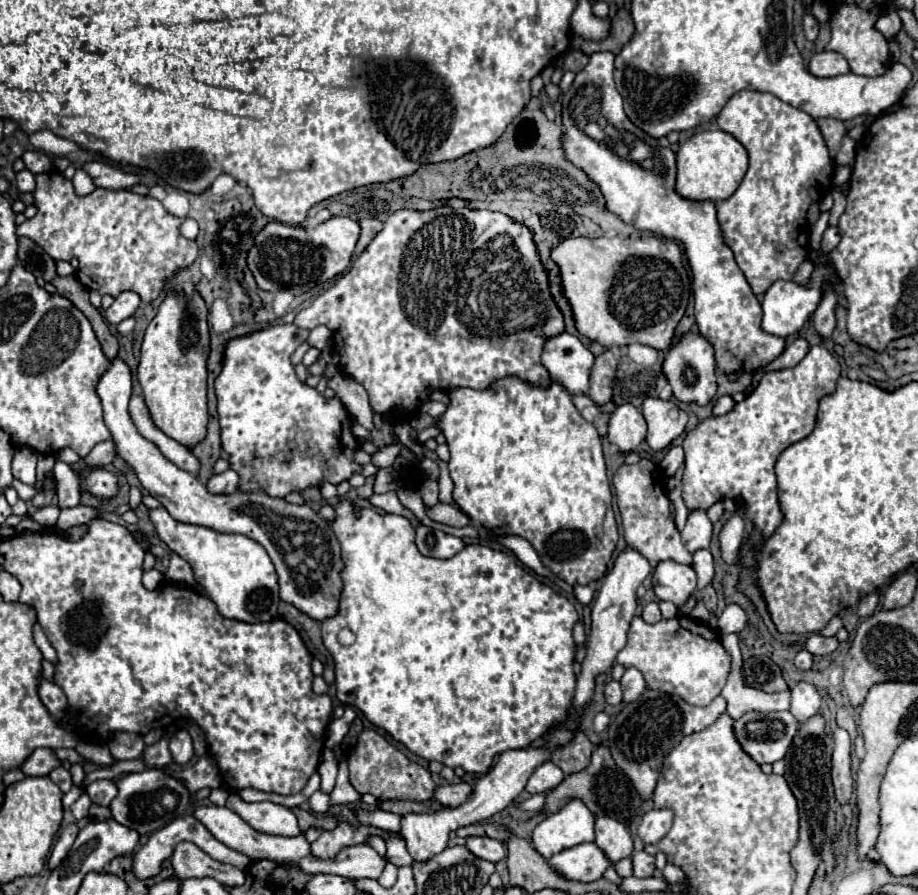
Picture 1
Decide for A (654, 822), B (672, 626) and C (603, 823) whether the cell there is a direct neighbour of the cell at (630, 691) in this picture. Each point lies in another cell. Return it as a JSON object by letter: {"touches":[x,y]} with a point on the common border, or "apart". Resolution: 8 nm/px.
{"A":"apart","B":{"touches":[639,672]},"C":"apart"}

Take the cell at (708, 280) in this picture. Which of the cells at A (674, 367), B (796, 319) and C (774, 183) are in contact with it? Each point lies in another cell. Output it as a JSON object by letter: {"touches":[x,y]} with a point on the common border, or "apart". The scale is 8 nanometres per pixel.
{"A":{"touches":[712,345]},"B":{"touches":[763,330]},"C":{"touches":[731,251]}}

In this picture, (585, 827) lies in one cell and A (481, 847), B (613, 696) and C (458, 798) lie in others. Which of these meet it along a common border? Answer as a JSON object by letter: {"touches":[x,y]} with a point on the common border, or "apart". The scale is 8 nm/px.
{"A":"apart","B":"apart","C":"apart"}

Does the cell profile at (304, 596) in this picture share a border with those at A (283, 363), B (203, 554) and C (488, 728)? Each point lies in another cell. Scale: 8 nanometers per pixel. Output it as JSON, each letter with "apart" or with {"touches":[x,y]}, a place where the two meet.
{"A":{"touches":[261,492]},"B":{"touches":[232,532]},"C":{"touches":[341,573]}}

